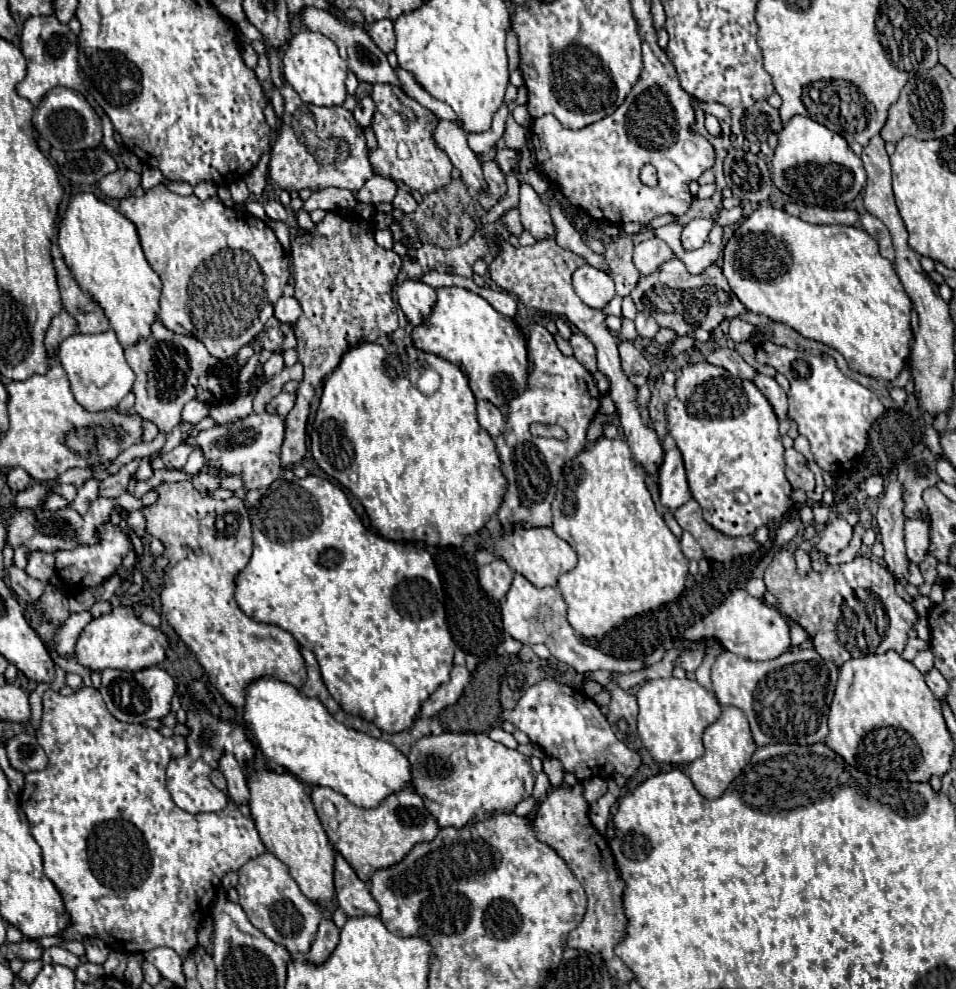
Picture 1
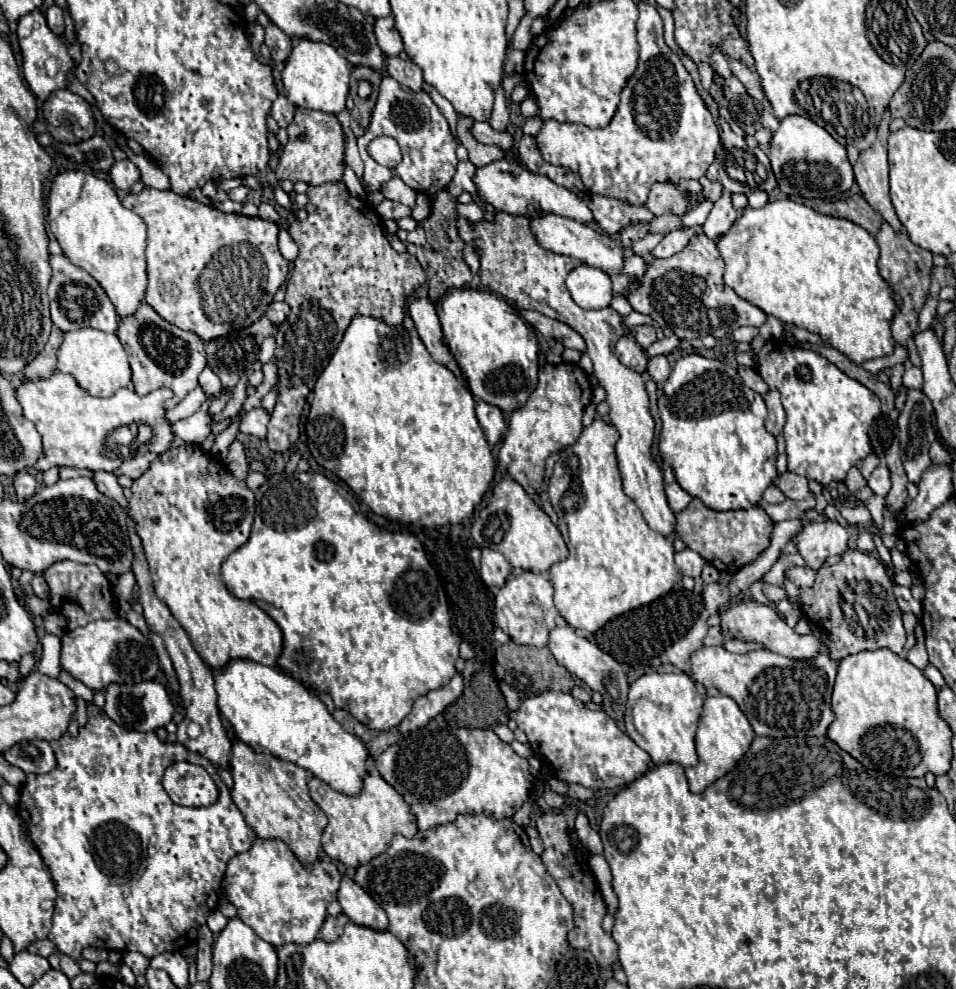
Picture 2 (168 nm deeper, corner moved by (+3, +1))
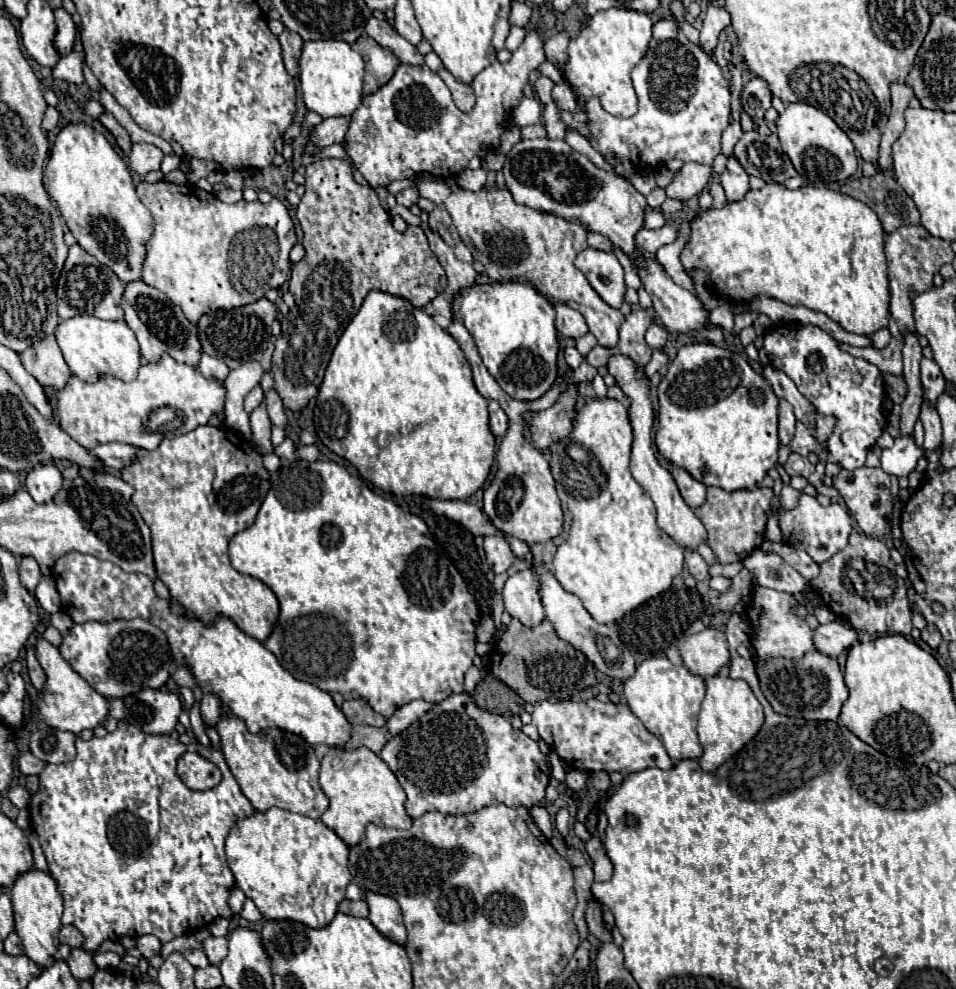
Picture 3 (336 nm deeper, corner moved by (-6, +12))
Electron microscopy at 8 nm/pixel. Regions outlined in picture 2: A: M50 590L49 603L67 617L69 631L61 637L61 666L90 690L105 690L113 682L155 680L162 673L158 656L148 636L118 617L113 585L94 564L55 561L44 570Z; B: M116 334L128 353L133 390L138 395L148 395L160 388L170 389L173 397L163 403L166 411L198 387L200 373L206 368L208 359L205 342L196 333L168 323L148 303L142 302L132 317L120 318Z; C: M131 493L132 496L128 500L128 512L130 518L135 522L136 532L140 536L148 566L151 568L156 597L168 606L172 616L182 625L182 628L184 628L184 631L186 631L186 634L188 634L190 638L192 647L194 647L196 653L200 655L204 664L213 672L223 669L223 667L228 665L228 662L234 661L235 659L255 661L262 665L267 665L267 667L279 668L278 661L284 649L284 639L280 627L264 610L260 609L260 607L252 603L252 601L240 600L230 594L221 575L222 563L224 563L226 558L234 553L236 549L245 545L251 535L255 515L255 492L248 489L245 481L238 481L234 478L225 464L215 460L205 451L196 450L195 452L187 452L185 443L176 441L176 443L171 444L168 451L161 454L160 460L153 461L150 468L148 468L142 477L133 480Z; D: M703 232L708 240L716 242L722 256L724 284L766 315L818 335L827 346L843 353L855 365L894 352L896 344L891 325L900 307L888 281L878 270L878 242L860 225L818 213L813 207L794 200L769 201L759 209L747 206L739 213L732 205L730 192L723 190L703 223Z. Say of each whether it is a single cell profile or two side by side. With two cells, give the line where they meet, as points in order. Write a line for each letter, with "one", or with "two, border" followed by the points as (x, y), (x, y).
A: two, border (117, 617), (92, 620), (84, 626), (77, 626), (69, 630)
B: one
C: one
D: two, border (740, 213), (729, 228), (716, 242)

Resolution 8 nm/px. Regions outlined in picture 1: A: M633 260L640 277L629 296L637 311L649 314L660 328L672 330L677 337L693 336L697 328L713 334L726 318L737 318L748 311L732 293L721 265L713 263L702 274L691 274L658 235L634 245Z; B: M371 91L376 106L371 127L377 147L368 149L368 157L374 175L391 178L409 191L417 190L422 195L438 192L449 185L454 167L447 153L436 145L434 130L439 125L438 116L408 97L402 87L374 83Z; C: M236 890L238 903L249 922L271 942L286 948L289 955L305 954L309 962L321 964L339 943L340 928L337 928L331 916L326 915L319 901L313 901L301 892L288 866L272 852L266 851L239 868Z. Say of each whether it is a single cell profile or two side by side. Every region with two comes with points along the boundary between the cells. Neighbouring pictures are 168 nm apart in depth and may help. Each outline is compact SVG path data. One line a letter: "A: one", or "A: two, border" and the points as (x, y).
A: two, border (674, 257), (664, 261), (652, 272), (640, 277)
B: one
C: two, border (325, 914), (318, 923), (306, 955)

